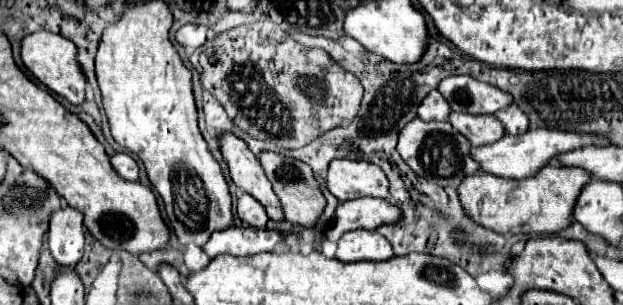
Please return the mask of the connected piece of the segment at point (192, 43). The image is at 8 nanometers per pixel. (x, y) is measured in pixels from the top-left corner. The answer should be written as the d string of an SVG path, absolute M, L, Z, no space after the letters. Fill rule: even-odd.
M183 25L177 33L175 33L175 41L179 45L183 45L187 51L195 51L199 49L207 39L207 27L205 25Z

